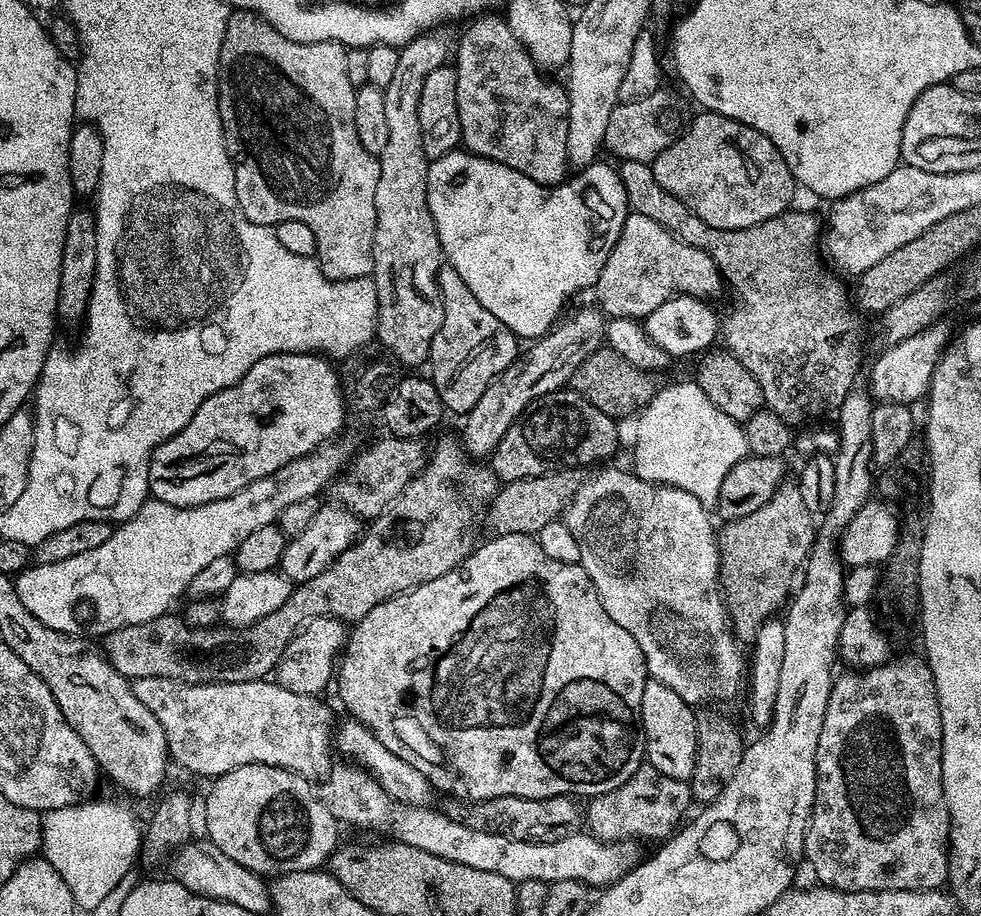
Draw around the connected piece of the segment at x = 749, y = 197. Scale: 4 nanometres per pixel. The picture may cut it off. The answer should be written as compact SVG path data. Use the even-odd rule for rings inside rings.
M707 110L699 114L701 116L691 117L684 133L669 148L662 150L651 163L654 178L658 178L658 186L674 194L674 198L678 198L694 214L698 214L698 218L702 218L706 226L718 230L742 230L758 226L758 222L766 222L778 214L789 211L793 207L792 195L798 192L798 185L774 142L770 142L766 134L734 122L722 114L714 114ZM739 144L744 148L756 148L756 164L751 164L736 149Z

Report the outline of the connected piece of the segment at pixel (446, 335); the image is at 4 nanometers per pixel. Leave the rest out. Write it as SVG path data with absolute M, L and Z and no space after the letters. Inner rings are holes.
M447 262L441 263L436 281L440 287L440 296L444 300L444 313L442 326L438 326L438 334L434 334L434 342L428 351L427 363L432 364L430 379L449 413L467 414L474 402L482 398L486 386L490 386L490 382L494 382L494 378L498 378L502 370L506 370L516 361L518 337L506 325L498 322L498 318L494 318L494 314L490 314L490 310L486 310L486 306L482 306L478 298L474 298L474 294L470 294L470 286L462 282L462 274L458 274L458 270L454 270Z

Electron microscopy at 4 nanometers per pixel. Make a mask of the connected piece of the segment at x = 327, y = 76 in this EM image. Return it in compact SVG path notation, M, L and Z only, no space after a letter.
M236 10L229 15L218 70L218 110L220 111L220 121L224 127L224 145L228 156L232 159L238 206L242 210L242 214L255 224L275 226L287 220L306 222L306 226L310 226L316 231L318 263L324 269L328 279L331 281L362 280L369 271L372 258L372 243L376 229L374 190L378 186L380 177L380 161L373 153L366 150L366 146L362 146L362 142L358 142L358 130L354 130L354 98L357 85L354 83L353 77L346 74L345 45L334 42L322 42L315 45L314 52L320 55L321 62L332 64L332 68L311 68L308 65L308 52L310 52L309 45L294 42L290 38L278 34L278 30L274 30L274 26L266 23L256 12Z

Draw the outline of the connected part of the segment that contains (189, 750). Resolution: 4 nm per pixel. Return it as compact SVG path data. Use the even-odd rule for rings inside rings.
M141 676L133 679L131 685L138 702L142 702L158 722L162 722L169 757L196 776L215 778L247 764L273 764L304 774L309 771L309 764L313 777L324 776L329 771L328 785L324 792L322 788L322 796L341 825L353 824L356 828L389 832L393 841L418 846L418 850L426 850L426 854L438 854L438 858L446 858L462 866L474 866L474 870L490 870L490 874L502 874L502 878L517 882L543 880L550 885L558 880L581 880L589 886L607 886L624 877L620 870L626 870L626 864L634 858L637 845L624 842L624 852L620 850L620 858L624 860L616 862L614 856L614 862L608 866L590 864L590 860L596 860L594 852L600 852L596 846L600 839L584 830L550 842L519 840L470 830L470 826L454 822L441 811L430 812L426 806L405 806L393 800L379 780L365 769L347 763L336 764L332 768L334 744L330 733L334 719L323 699L294 694L294 690L286 690L271 679L179 684L177 680L161 676Z

